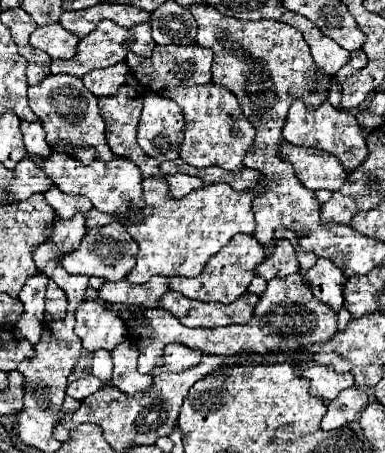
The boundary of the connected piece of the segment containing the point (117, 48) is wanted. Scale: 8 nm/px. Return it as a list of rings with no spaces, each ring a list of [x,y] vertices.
[[[102,21],[90,35],[86,35],[84,39],[80,39],[78,43],[78,49],[76,49],[76,55],[68,61],[62,61],[62,59],[52,59],[50,63],[50,73],[56,75],[56,73],[66,73],[66,75],[74,75],[74,77],[84,77],[88,71],[92,69],[98,69],[98,67],[110,67],[114,63],[120,63],[126,59],[126,53],[136,53],[136,55],[142,55],[142,57],[150,57],[152,51],[154,51],[154,41],[152,41],[152,35],[150,35],[150,25],[148,23],[142,23],[142,25],[136,25],[132,29],[124,29],[120,25],[114,25],[112,21]]]

